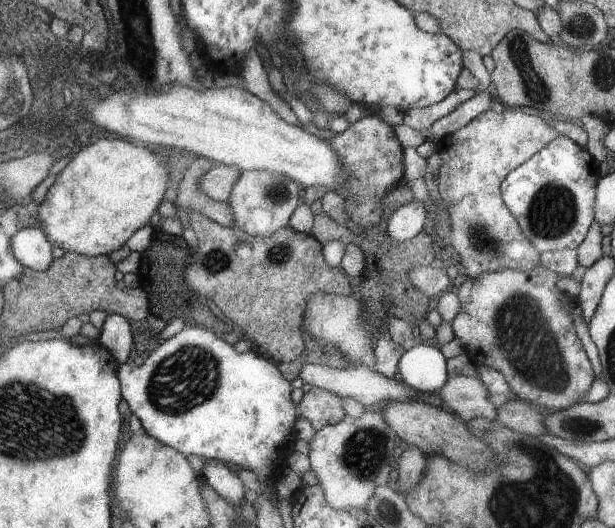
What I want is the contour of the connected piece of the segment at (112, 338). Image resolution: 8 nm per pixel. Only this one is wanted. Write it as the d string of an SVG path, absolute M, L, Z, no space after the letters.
M109 313L100 329L100 343L109 349L118 364L134 354L133 332L130 321L119 313Z

